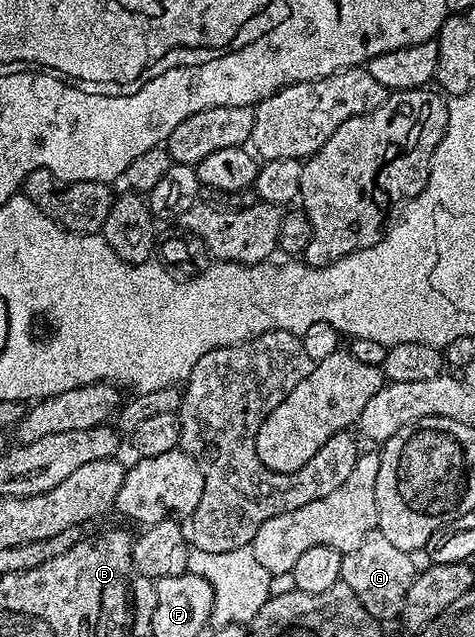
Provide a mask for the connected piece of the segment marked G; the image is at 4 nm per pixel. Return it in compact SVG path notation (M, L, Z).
M376 529L366 533L357 548L341 556L341 582L350 587L351 593L359 597L363 609L367 609L367 613L371 613L371 617L378 621L396 620L400 616L414 574L413 555L391 545L391 541L387 541L387 537L383 537L383 533Z

